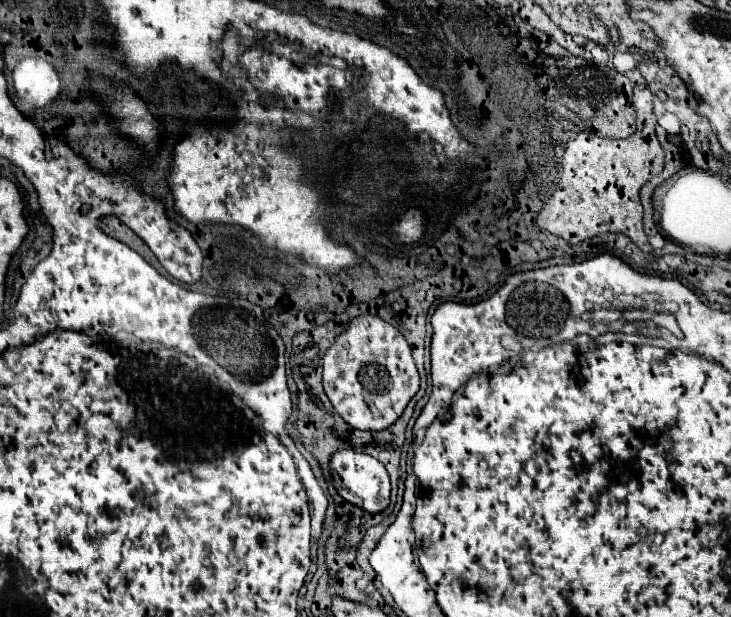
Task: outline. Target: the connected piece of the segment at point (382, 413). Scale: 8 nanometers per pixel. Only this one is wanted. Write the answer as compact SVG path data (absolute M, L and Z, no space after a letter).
M357 316L347 322L347 328L335 338L333 346L327 350L323 358L323 388L329 396L335 412L353 428L361 430L385 430L397 422L403 414L407 402L417 394L421 386L421 378L411 356L411 346L403 338L403 334L385 322L379 316Z

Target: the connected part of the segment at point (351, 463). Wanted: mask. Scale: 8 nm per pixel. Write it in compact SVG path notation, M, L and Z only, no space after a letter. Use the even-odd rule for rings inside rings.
M351 450L335 452L335 456L331 458L331 476L333 476L333 484L339 492L339 496L345 498L347 502L351 502L353 506L357 506L369 514L379 514L389 506L389 496L391 496L389 474L379 460L359 454L359 452L351 452Z

